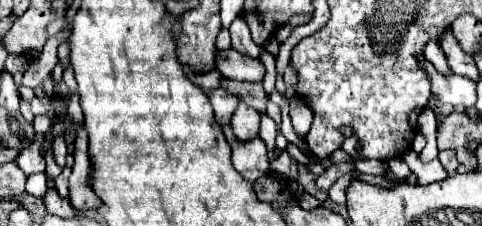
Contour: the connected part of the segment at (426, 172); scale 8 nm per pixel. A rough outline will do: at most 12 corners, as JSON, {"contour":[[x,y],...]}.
{"contour":[[412,149],[403,155],[420,185],[440,181],[448,173],[440,161],[422,163]]}

